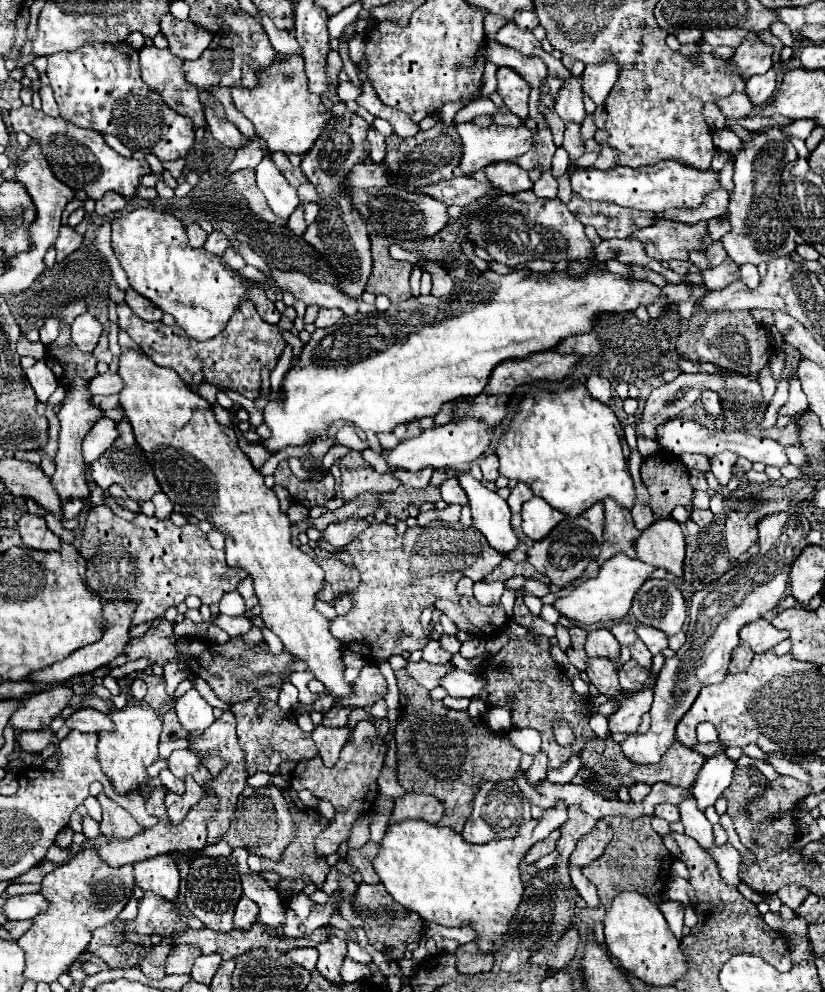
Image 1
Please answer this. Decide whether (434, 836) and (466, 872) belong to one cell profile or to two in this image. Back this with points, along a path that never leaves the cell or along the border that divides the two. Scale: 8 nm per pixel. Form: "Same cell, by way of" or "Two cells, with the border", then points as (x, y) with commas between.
Same cell, by way of (462, 872)

